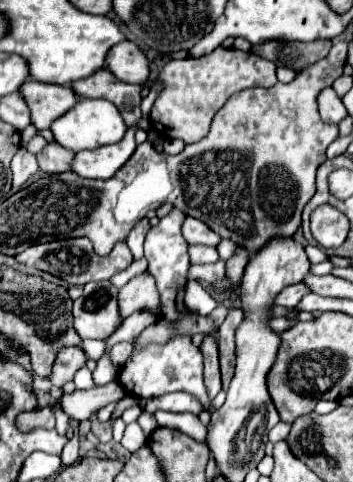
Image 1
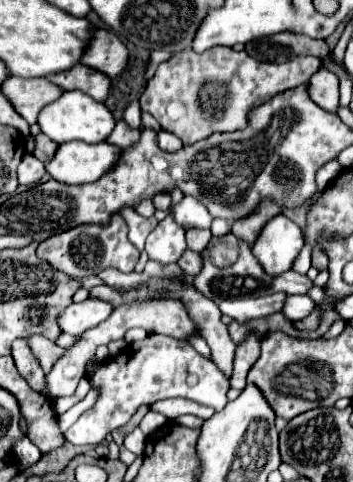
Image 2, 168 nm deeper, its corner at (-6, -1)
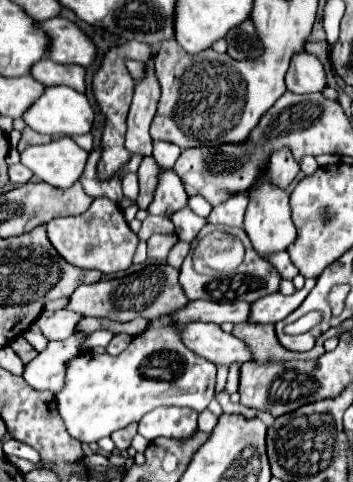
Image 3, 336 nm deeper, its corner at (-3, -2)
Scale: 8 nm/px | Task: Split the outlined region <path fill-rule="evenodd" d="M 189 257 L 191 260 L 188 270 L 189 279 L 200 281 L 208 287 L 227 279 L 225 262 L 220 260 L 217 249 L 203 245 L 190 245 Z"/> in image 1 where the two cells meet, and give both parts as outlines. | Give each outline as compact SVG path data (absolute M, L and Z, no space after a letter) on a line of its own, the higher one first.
M190 245L189 257L191 265L214 264L220 261L217 249L203 245Z
M223 260L216 261L214 264L191 265L188 270L188 278L195 279L212 287L213 283L218 283L227 279L226 266Z

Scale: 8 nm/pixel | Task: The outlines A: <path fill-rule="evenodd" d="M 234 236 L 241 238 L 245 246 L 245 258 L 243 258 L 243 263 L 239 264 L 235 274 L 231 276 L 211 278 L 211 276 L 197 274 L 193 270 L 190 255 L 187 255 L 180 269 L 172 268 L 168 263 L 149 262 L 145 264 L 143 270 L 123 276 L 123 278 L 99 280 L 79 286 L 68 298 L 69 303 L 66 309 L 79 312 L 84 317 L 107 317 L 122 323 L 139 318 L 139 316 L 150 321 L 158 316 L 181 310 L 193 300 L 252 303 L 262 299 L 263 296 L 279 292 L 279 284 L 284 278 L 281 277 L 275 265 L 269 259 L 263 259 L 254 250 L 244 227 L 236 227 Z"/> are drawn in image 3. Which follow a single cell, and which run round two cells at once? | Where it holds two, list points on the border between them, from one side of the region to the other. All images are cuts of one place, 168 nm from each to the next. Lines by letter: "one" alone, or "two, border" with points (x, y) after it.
A: two, border (180, 269), (177, 278), (184, 293), (190, 300)

